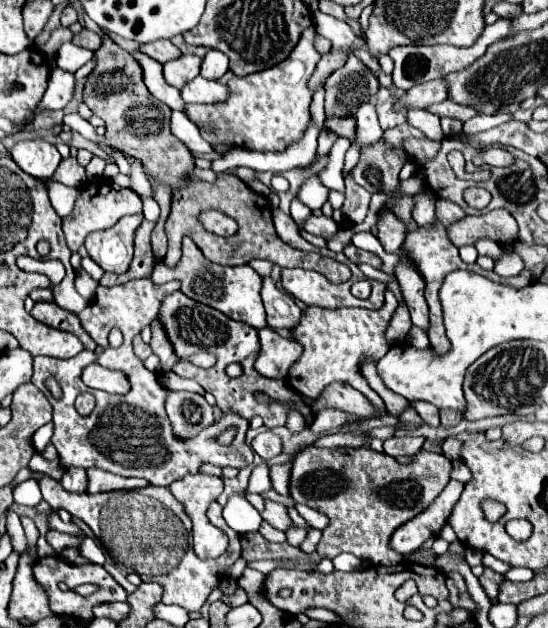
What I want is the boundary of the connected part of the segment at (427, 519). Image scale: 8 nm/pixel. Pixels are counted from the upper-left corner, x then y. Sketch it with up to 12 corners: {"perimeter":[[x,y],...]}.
{"perimeter":[[451,480],[429,510],[395,530],[393,550],[411,556],[435,538],[463,484]]}

